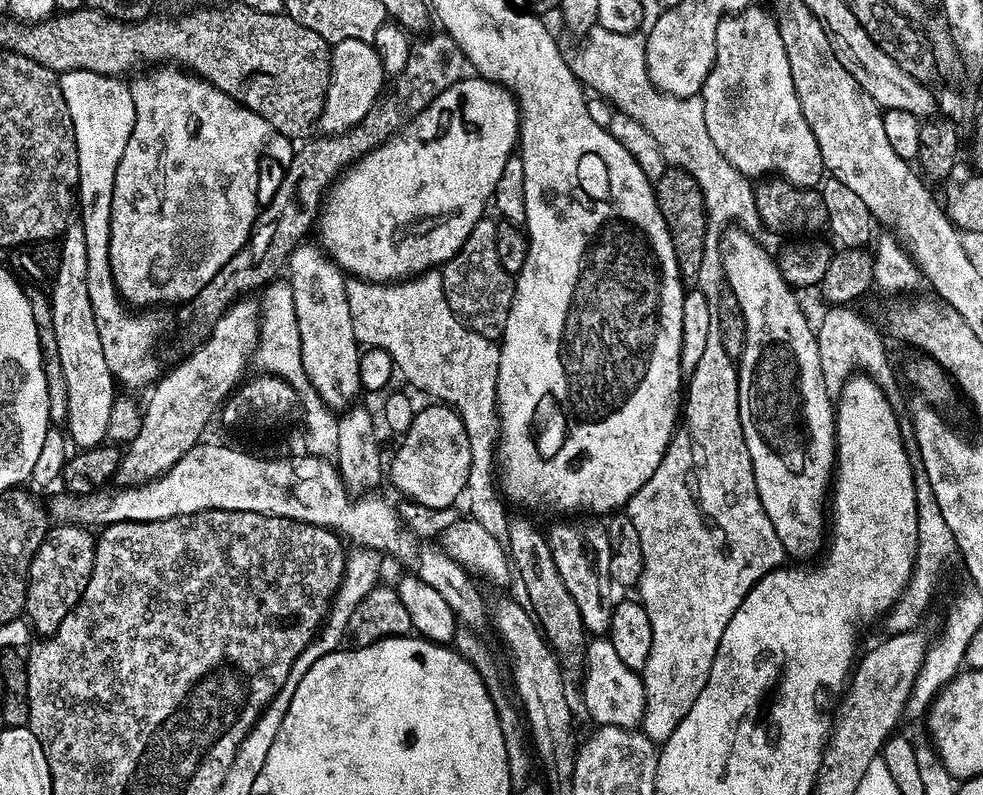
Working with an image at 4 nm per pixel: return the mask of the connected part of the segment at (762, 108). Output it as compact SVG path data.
M751 6L744 12L726 16L718 27L717 60L702 93L707 129L727 162L741 175L747 178L779 178L793 188L812 190L817 187L816 183L821 183L820 174L825 171L822 154L818 139L802 112L779 26L767 14L757 6Z

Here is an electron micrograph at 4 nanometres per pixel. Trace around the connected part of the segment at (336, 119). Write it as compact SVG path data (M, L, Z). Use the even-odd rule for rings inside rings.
M348 39L335 45L332 51L332 85L318 125L319 131L332 136L328 138L340 138L350 129L358 127L381 99L385 91L384 80L386 81L384 66L371 43L365 40Z

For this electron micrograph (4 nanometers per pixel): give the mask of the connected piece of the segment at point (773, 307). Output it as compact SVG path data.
M736 230L731 236L732 233L727 237L726 251L723 253L723 275L726 280L728 278L728 284L740 303L738 311L746 326L744 354L738 361L740 421L746 450L752 459L760 506L772 523L773 532L776 532L789 557L804 556L814 551L820 540L820 532L812 523L820 516L820 503L823 500L825 503L830 488L830 473L836 461L838 445L834 435L834 400L828 397L830 388L824 383L817 333L813 326L808 325L796 301L797 293L783 280L777 261L771 260L745 231Z

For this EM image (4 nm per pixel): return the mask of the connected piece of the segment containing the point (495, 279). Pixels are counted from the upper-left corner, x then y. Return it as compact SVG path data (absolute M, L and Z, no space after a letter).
M491 218L480 220L463 250L443 267L441 276L446 300L469 335L490 342L501 341L508 325L516 290L511 274L509 276L500 268L498 226Z

